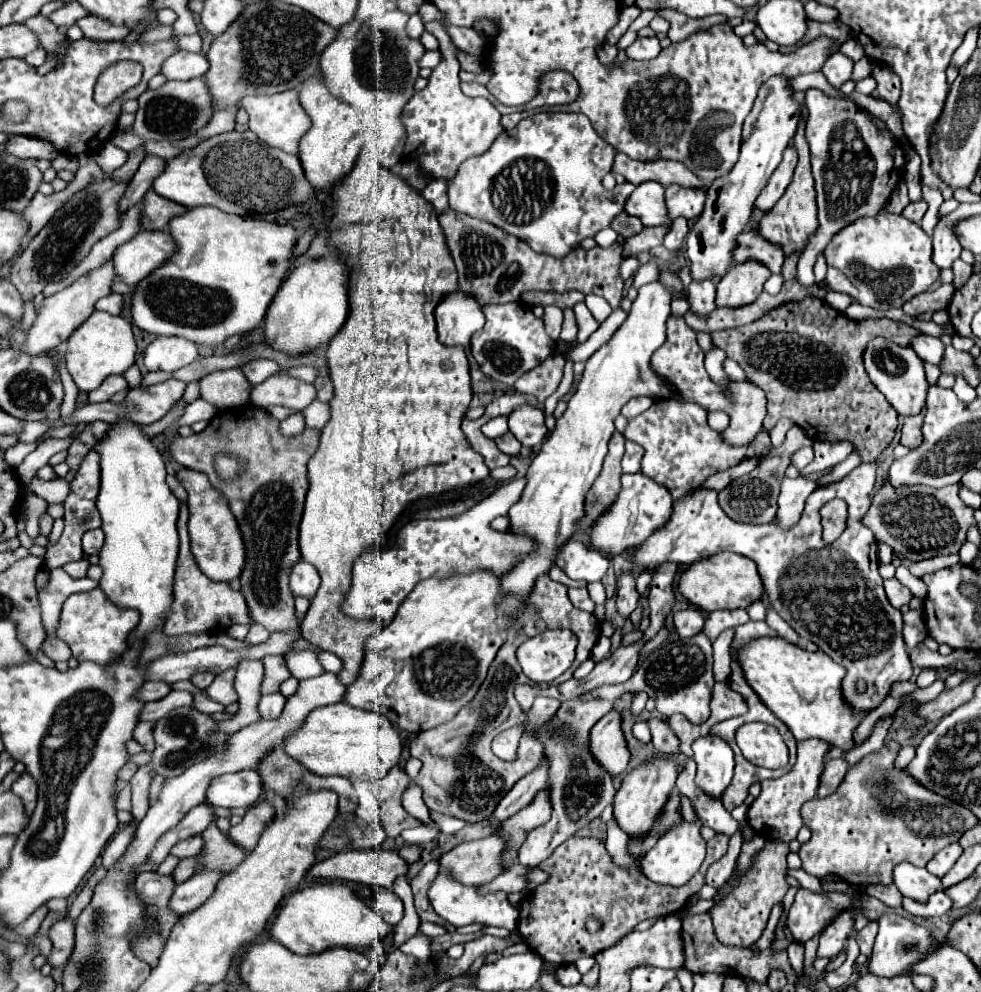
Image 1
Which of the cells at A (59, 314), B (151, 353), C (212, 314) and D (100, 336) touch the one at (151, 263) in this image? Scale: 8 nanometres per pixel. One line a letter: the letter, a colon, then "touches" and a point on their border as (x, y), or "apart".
A: touches (113, 269)
B: apart
C: touches (165, 261)
D: apart

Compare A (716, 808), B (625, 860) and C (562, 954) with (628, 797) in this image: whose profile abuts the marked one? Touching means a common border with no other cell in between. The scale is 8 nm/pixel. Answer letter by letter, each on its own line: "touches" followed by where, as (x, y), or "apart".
A: touches (676, 780)
B: touches (620, 827)
C: touches (657, 816)

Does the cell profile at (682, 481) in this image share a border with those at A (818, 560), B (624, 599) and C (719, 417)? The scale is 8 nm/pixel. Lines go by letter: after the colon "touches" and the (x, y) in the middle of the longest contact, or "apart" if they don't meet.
A: touches (688, 491)
B: apart
C: touches (711, 427)

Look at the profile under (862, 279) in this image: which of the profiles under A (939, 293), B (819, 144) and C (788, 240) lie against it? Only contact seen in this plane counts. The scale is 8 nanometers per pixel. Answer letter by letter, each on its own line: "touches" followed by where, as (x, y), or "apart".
A: touches (919, 293)
B: touches (851, 223)
C: apart

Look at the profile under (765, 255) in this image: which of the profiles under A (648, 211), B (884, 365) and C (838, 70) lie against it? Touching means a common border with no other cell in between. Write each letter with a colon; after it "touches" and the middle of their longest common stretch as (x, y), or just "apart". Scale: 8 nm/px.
A: apart
B: apart
C: apart

